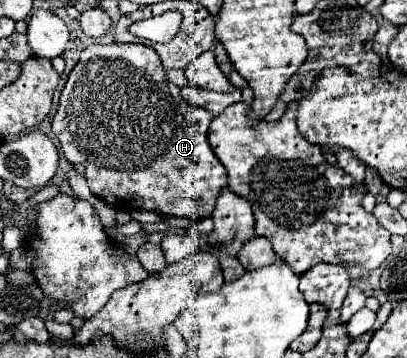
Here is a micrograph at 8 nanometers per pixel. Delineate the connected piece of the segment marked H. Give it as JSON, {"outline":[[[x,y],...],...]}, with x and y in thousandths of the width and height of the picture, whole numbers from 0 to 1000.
{"outline":[[[278,117],[278,123],[224,123],[199,145],[199,162],[184,179],[184,190],[174,196],[174,207],[160,229],[160,246],[150,257],[145,302],[140,302],[140,318],[130,330],[130,369],[150,397],[155,436],[174,458],[209,458],[214,464],[209,503],[214,503],[224,536],[238,542],[248,559],[258,559],[268,575],[302,587],[302,570],[307,570],[312,587],[337,581],[337,587],[371,587],[371,592],[386,592],[386,598],[400,598],[400,603],[459,603],[474,620],[484,620],[484,615],[518,603],[543,525],[558,520],[558,475],[533,447],[533,436],[523,430],[523,419],[509,397],[509,363],[514,363],[518,335],[523,335],[523,324],[514,313],[504,313],[504,302],[464,296],[464,291],[455,291],[455,279],[445,279],[440,246],[405,218],[405,196],[400,196],[396,168],[391,168],[391,156],[376,134],[351,128],[351,123],[287,123],[287,117]]]}

